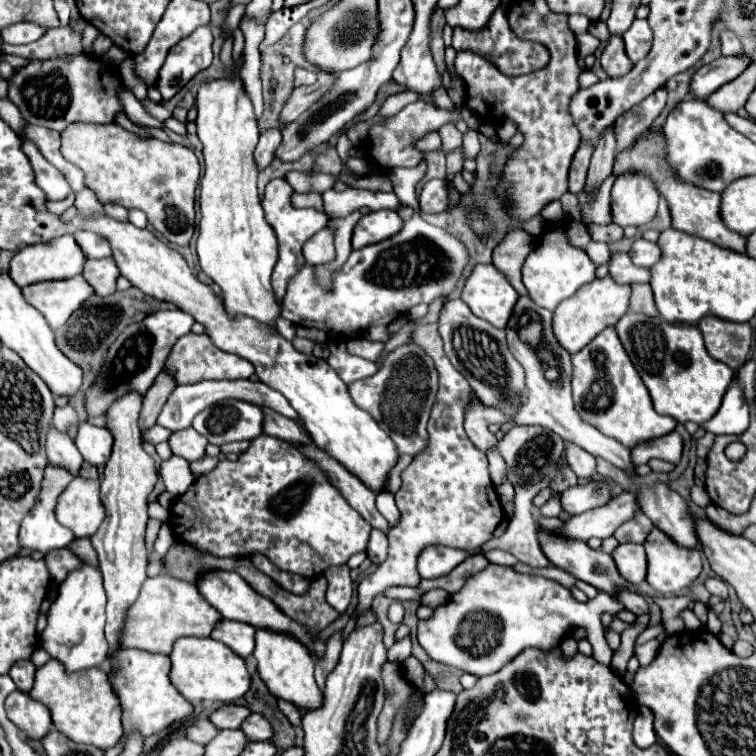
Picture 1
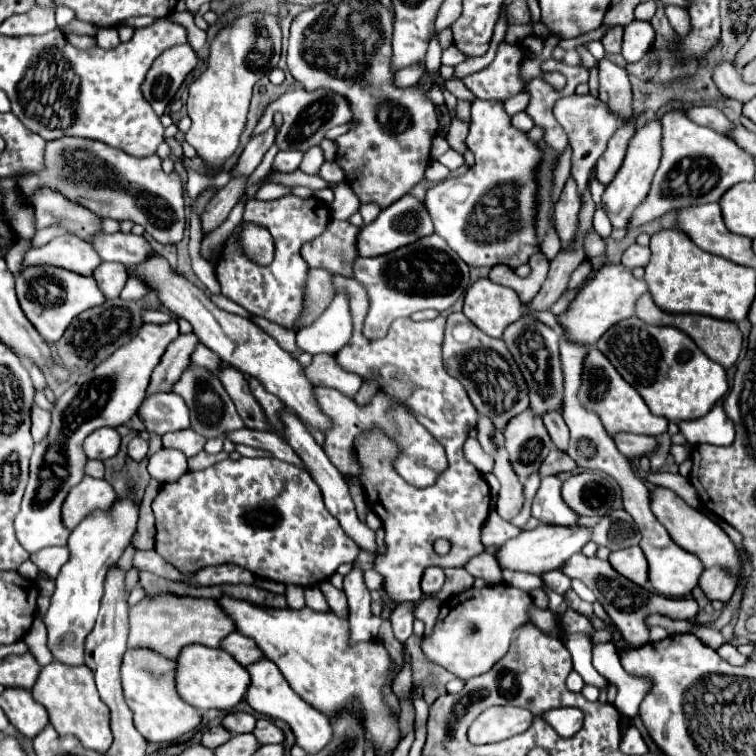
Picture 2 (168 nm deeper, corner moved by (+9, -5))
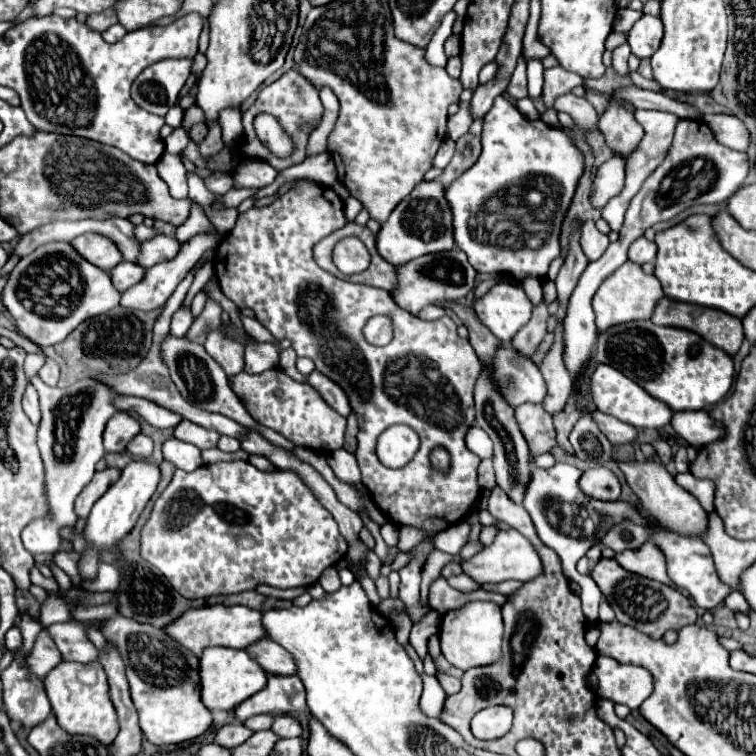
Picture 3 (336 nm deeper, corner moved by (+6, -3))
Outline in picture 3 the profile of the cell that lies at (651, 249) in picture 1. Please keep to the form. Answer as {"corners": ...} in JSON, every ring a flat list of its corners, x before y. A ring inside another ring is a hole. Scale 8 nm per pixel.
{"corners":[[640,237,638,241,634,241,634,245,630,245,628,259,634,261,634,263,638,263,638,265,654,261,656,259,656,243]]}

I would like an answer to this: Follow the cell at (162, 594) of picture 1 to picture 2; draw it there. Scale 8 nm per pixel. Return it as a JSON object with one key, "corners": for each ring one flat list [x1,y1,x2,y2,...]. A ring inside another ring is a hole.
{"corners":[[157,595,153,599,145,597,141,603,129,609,129,647,149,647,161,655,167,655,169,659,177,659,179,651,193,643,217,649,233,631,237,631,235,623,215,599]]}

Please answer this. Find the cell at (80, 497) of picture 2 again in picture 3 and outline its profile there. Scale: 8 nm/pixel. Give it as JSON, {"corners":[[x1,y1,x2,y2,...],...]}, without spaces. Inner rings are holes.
{"corners":[[104,469,104,471,98,471,94,473,94,479,82,489,82,493,76,497,76,505,74,505,74,511,78,517,86,519,92,505,108,491,108,487,112,483,116,483,120,477,120,471,118,469]]}

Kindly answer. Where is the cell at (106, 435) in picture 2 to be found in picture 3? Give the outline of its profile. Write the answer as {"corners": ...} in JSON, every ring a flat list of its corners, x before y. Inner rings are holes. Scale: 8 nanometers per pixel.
{"corners":[[116,413,104,429,104,451,106,453,122,453,134,435,140,433,140,423,132,419,128,413]]}

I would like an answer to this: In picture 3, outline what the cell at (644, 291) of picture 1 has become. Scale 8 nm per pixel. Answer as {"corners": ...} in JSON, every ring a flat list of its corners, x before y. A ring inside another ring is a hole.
{"corners":[[662,297,652,313,654,325,668,325,668,327,680,327,680,329,688,329,698,333,704,341,712,343,714,347,726,351,730,357,734,357,744,341,744,329,742,329,742,321,734,315,728,315,724,311,718,309,710,309,710,307,700,307,700,305,690,305,690,303,678,303,674,299]]}

